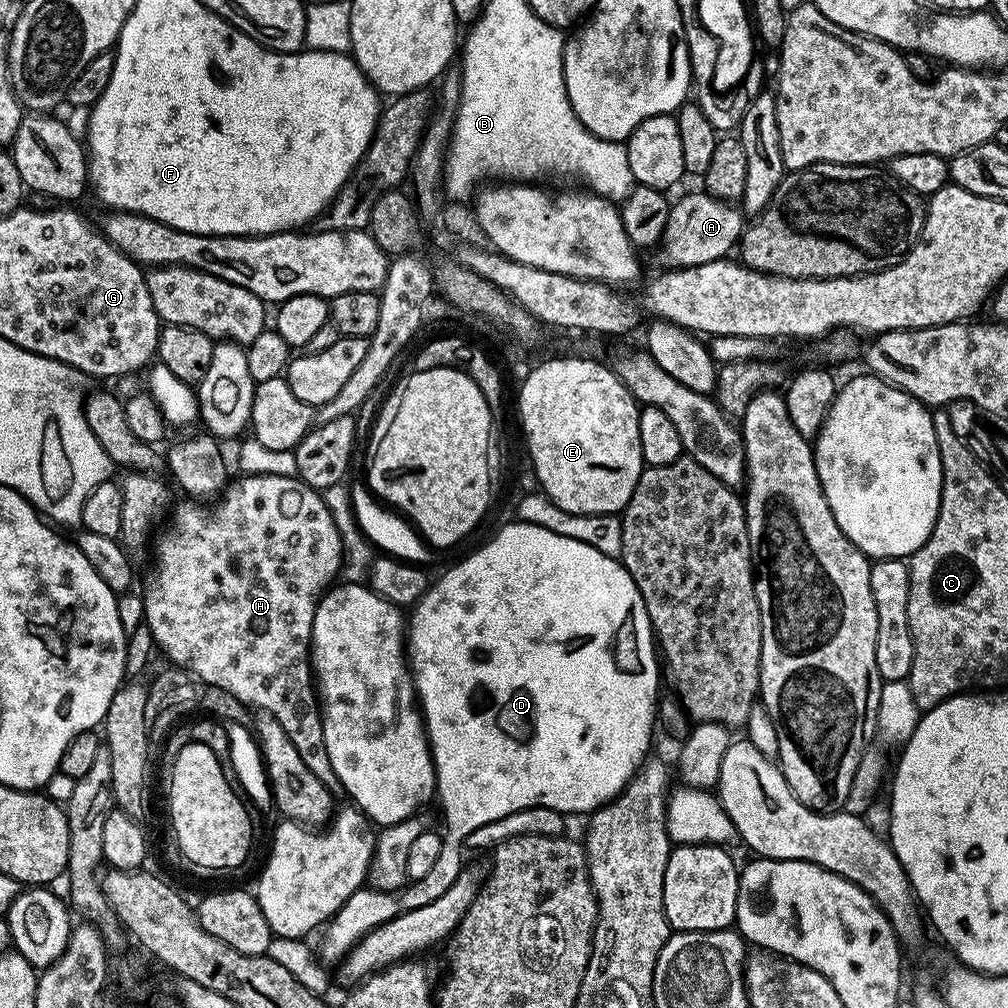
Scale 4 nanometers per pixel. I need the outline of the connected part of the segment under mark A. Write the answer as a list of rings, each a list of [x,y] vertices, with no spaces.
[[[702,190],[686,194],[669,207],[666,230],[658,246],[660,252],[656,260],[663,269],[675,270],[725,259],[743,237],[746,226],[743,218],[743,211],[739,207],[716,200]]]

